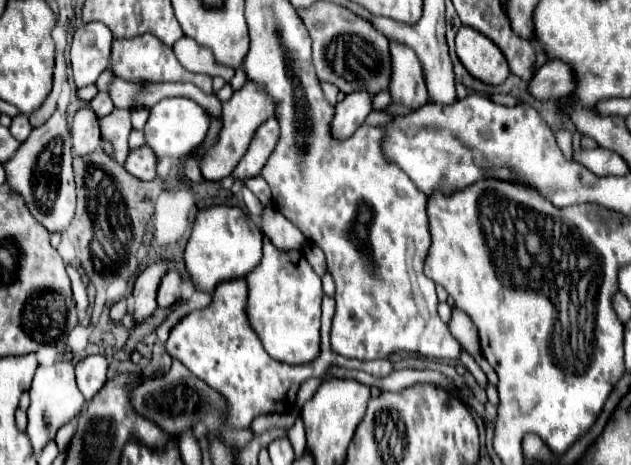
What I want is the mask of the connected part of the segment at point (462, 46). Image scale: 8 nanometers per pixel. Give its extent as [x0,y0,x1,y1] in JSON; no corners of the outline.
[456,26,510,84]

